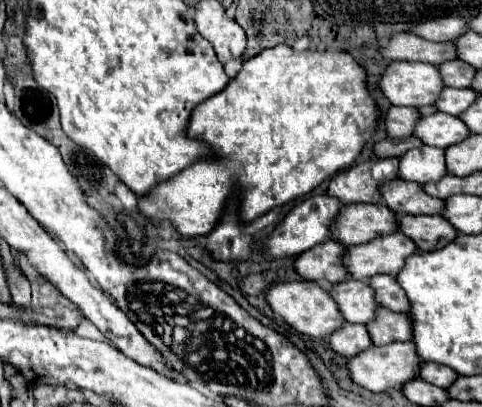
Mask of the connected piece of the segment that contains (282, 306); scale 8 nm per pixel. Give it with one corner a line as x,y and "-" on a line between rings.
299,280
277,284
267,292
267,302
273,308
273,312
279,314
297,332
313,338
325,338
345,324
345,318
341,318
341,312
337,310
337,302
333,302
333,298
329,298
329,292
323,290
317,282

